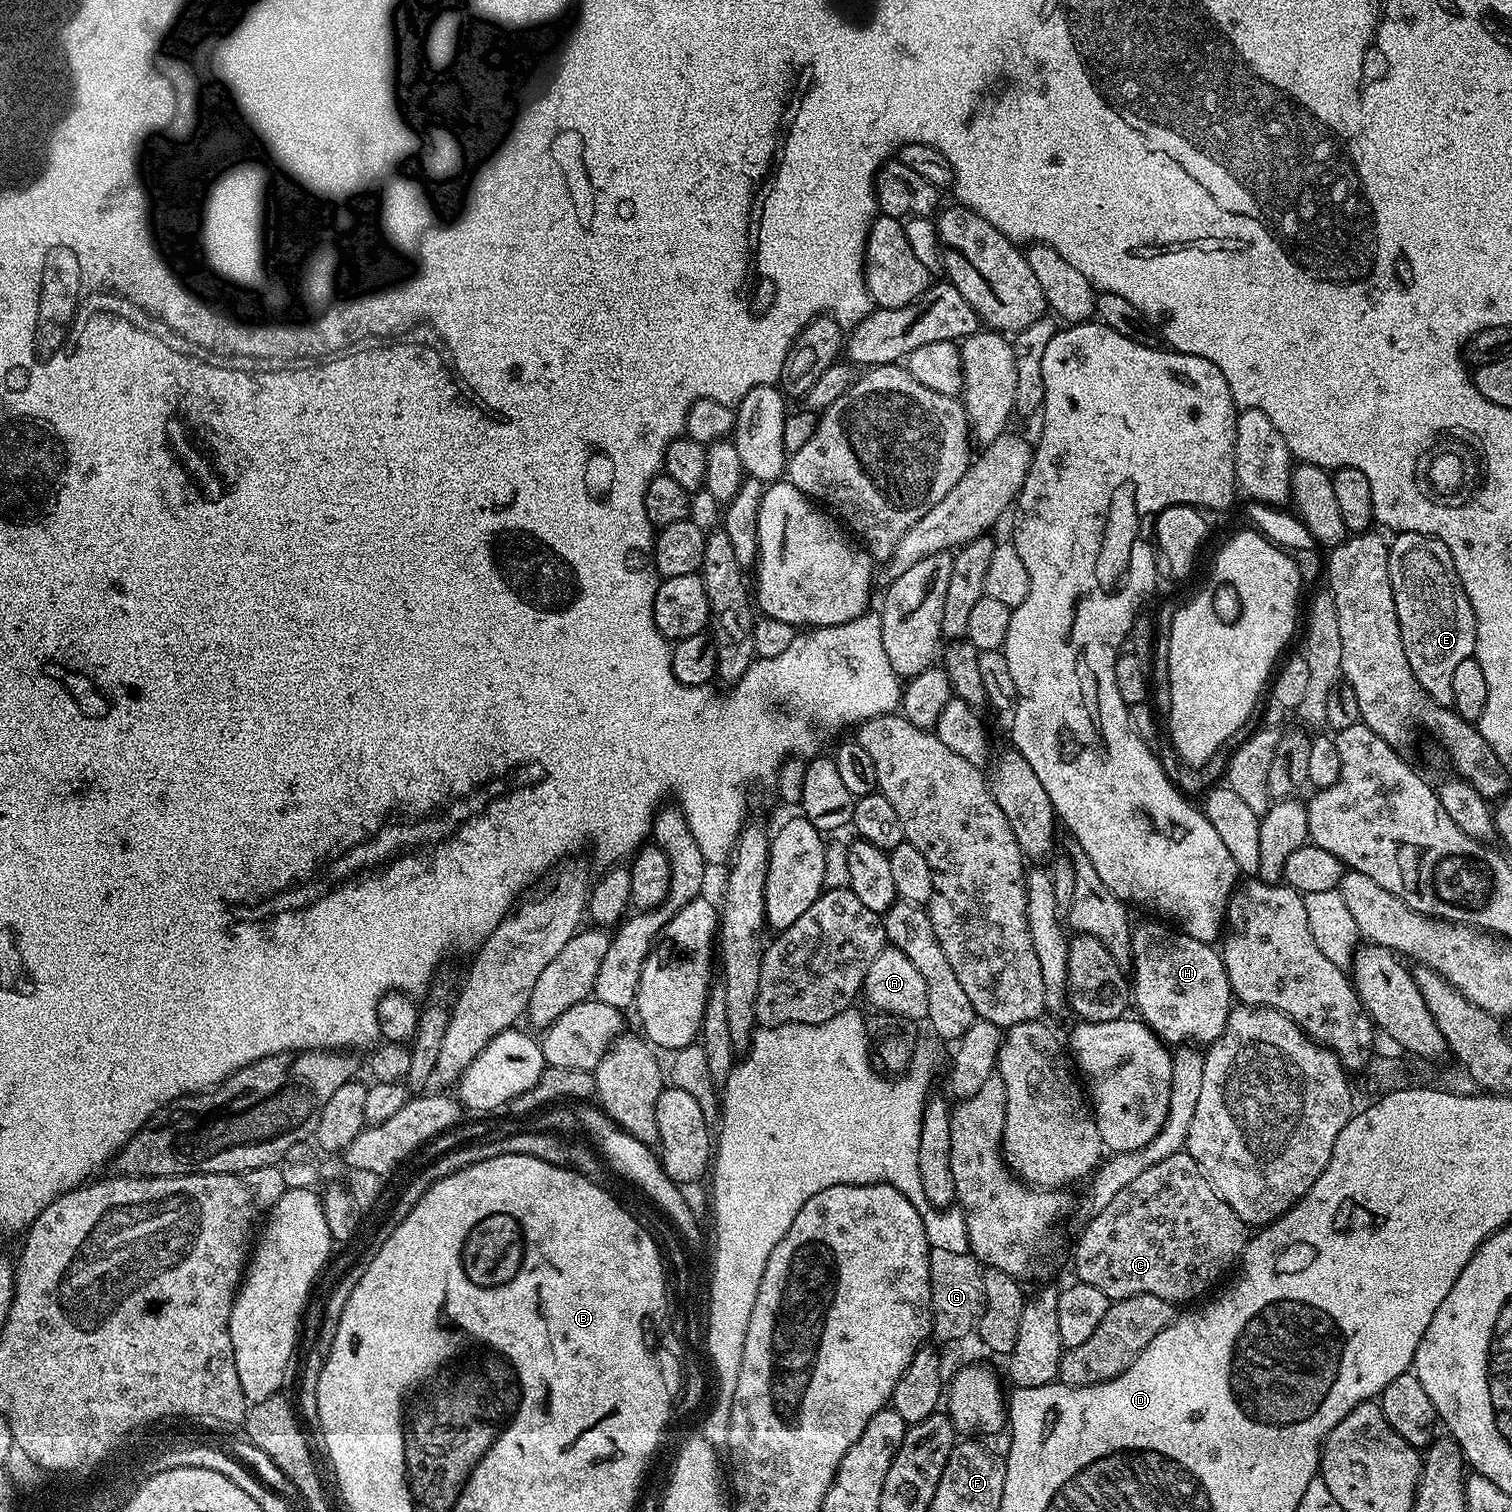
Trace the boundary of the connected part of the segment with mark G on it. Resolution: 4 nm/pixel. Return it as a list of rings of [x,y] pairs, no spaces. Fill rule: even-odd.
[[[931,1248],[930,1288],[932,1304],[931,1335],[942,1342],[956,1342],[977,1329],[984,1312],[985,1284],[983,1269],[971,1253],[957,1254],[947,1250]]]

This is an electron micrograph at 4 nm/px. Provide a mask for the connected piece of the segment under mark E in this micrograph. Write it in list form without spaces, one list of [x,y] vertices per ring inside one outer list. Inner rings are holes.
[[[1398,532],[1388,545],[1388,569],[1406,662],[1410,662],[1414,678],[1418,678],[1418,684],[1426,690],[1428,697],[1443,708],[1451,708],[1454,702],[1454,670],[1460,663],[1473,659],[1476,650],[1476,615],[1458,578],[1458,570],[1454,570],[1454,558],[1438,538],[1417,532]]]

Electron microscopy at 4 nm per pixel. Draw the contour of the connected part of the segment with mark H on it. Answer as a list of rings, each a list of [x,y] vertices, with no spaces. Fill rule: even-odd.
[[[1137,923],[1132,930],[1130,996],[1134,1001],[1134,1008],[1140,1011],[1137,1012],[1139,1019],[1169,1046],[1212,1044],[1224,1033],[1228,1016],[1234,1007],[1232,987],[1224,969],[1224,960],[1212,944],[1198,942],[1198,938],[1190,938],[1167,923],[1156,923],[1160,924]]]

